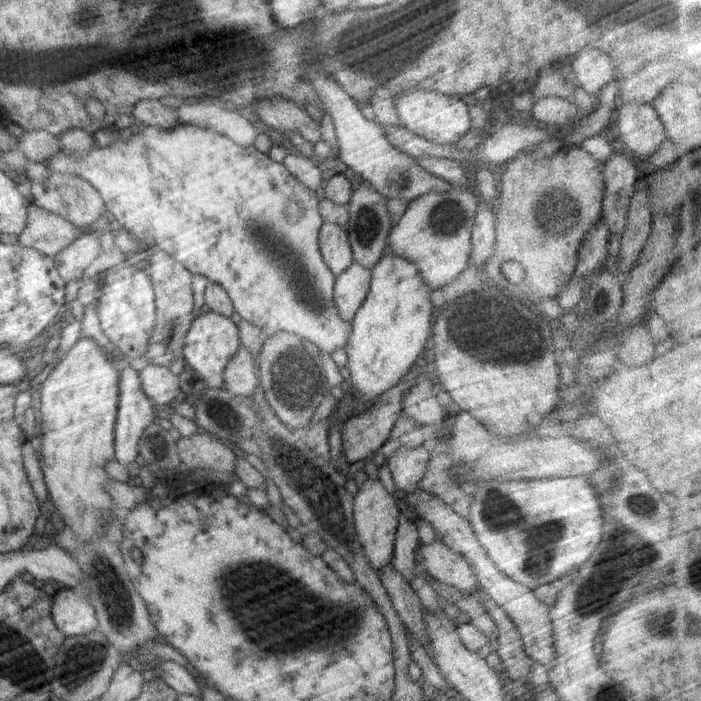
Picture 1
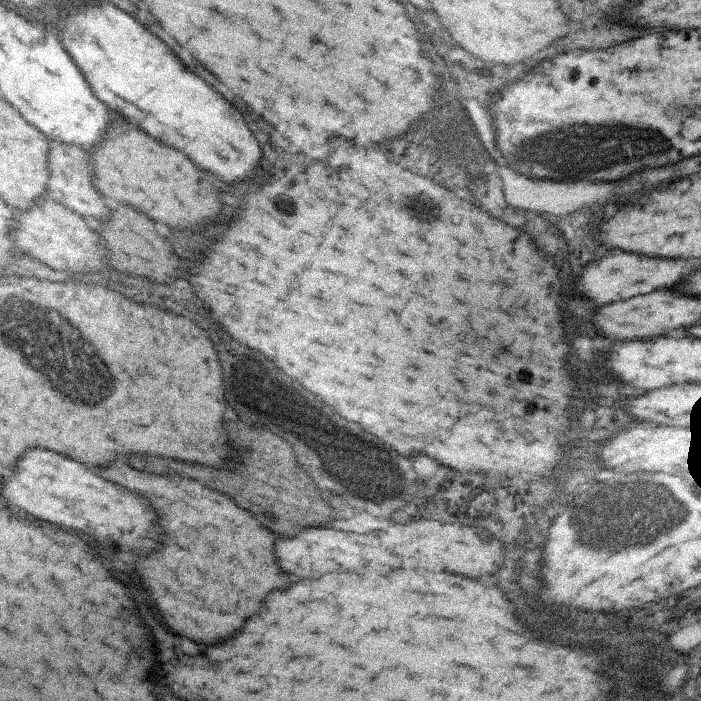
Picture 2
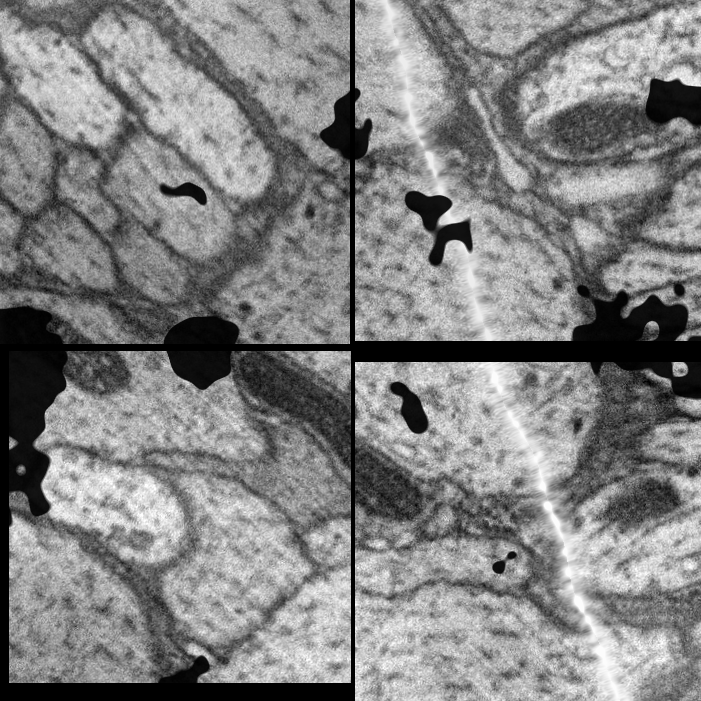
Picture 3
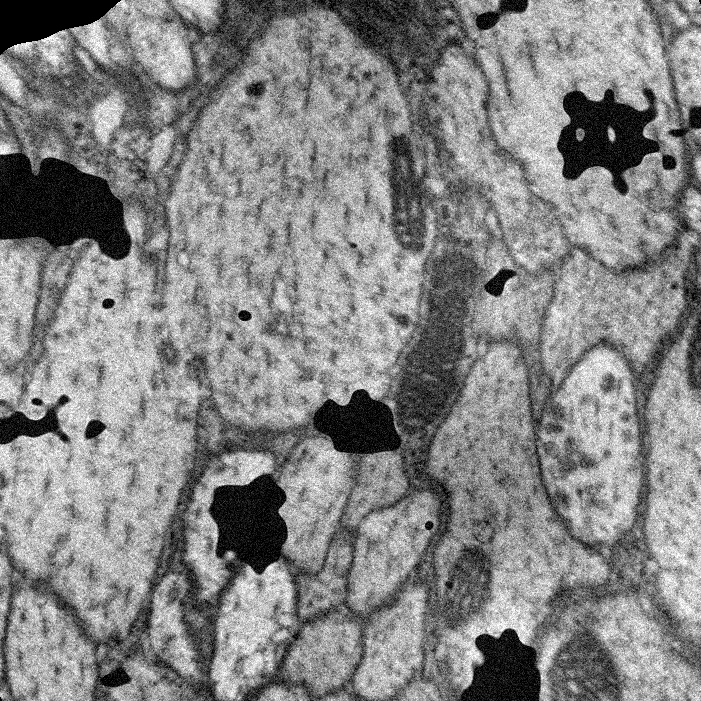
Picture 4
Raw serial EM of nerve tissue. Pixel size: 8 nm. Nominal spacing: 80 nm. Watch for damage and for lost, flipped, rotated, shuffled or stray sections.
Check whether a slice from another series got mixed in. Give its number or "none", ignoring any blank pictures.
1

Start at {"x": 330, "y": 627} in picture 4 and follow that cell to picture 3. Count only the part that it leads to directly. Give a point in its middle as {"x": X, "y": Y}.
{"x": 22, "y": 159}

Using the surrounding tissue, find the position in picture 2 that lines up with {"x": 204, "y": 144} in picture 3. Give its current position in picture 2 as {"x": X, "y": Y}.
{"x": 206, "y": 148}

